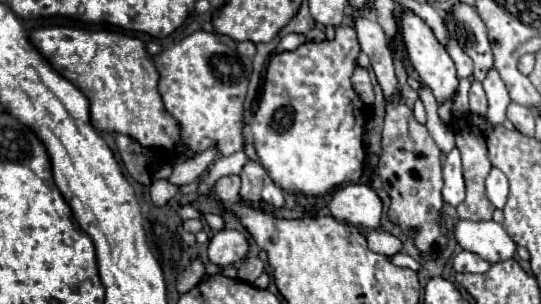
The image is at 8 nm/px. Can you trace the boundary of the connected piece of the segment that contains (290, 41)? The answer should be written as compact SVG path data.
M291 33L291 35L287 35L287 37L283 37L283 39L279 41L279 45L271 51L271 55L279 55L279 53L285 53L285 51L293 51L293 49L297 49L299 45L303 45L305 41L307 41L305 35L295 35L295 33Z

